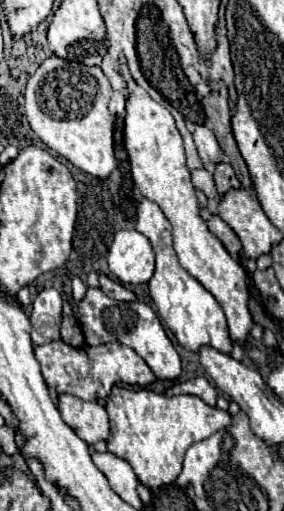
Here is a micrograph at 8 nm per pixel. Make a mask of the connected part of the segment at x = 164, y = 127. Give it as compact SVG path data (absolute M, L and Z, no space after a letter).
M120 56L120 68L122 68L122 76L128 84L128 100L126 100L126 116L124 118L124 144L128 150L128 158L130 158L130 174L132 174L132 182L134 186L140 190L142 196L150 198L152 202L156 202L162 212L166 214L166 218L172 224L172 236L174 236L174 250L178 254L180 264L218 300L218 304L222 306L226 320L228 320L228 332L230 338L234 342L244 342L250 336L250 330L254 326L252 314L248 310L248 272L244 270L244 266L240 262L236 262L228 250L224 248L224 244L208 230L206 222L200 218L200 208L198 208L198 200L196 200L196 188L190 182L190 170L186 166L186 156L184 156L184 146L182 146L182 136L174 124L174 116L170 114L170 110L162 104L158 104L156 100L150 98L150 94L136 84L136 80L130 76L128 68L126 68L126 60L122 60Z

